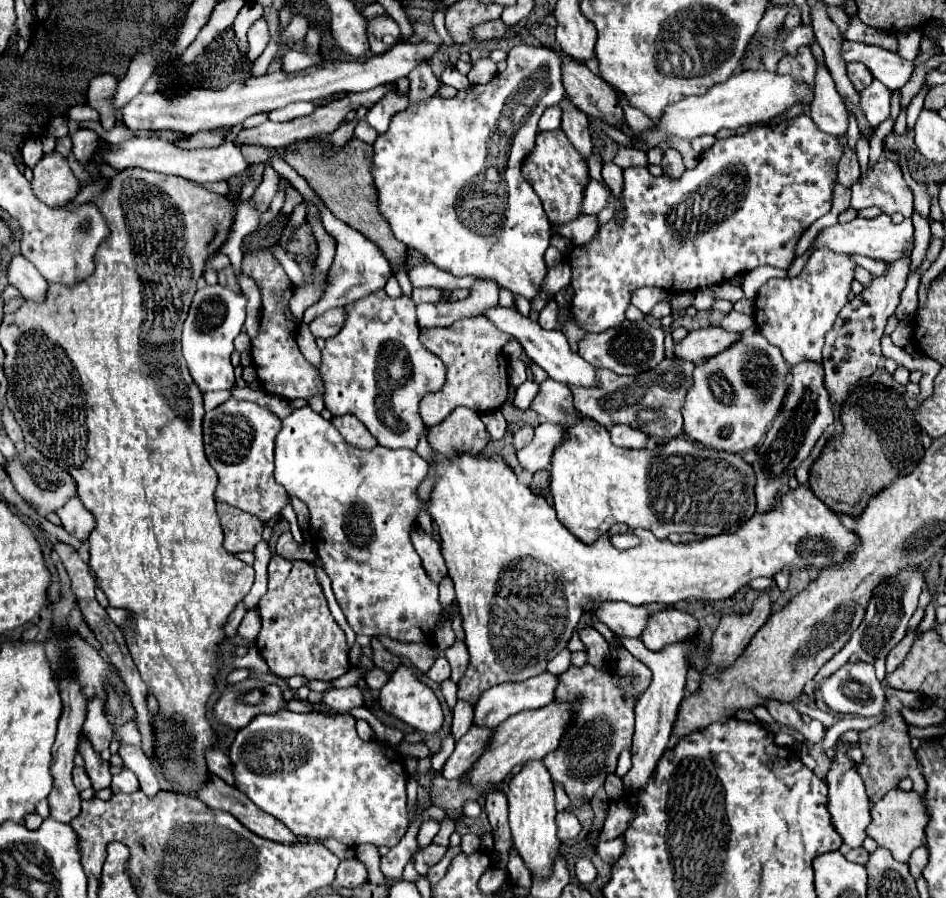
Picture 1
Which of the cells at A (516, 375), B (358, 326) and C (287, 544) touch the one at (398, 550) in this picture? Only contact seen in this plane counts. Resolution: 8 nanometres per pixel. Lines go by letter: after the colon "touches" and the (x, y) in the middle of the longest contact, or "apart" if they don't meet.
A: apart
B: touches (396, 449)
C: touches (313, 548)

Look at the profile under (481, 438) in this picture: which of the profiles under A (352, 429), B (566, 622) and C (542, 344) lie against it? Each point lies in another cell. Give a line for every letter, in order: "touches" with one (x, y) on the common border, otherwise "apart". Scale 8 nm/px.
A: apart
B: touches (455, 451)
C: apart

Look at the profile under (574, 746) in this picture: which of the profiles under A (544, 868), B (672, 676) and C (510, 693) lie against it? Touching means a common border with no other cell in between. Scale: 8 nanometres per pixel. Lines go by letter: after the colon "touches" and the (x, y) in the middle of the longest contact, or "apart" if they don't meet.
A: touches (548, 771)
B: touches (634, 726)
C: touches (555, 688)

